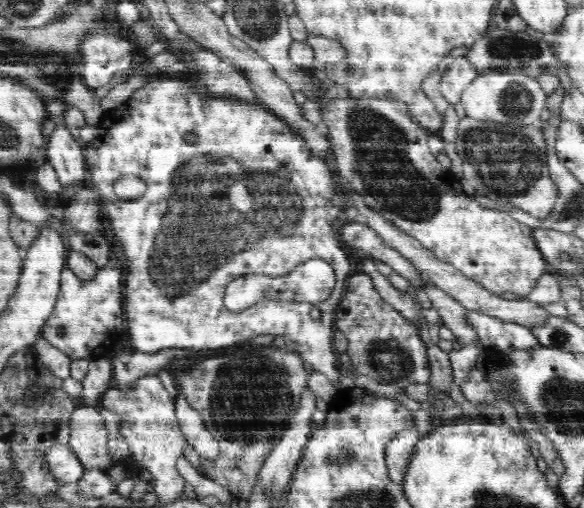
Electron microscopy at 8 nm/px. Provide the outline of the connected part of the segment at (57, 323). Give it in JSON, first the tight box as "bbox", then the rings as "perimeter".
{"bbox":[40,251,127,361],"perimeter":[[[113,251],[102,270],[98,269],[94,280],[80,280],[64,262],[60,272],[60,288],[52,314],[44,322],[40,337],[64,352],[71,360],[94,361],[108,357],[126,336],[127,324],[124,310],[124,282],[122,264]]]}

